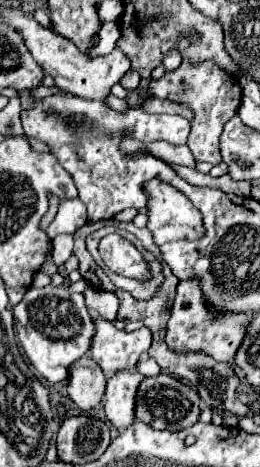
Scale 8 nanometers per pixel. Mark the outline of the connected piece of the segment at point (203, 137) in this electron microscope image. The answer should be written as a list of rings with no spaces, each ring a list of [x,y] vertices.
[[[186,59],[182,65],[166,73],[160,81],[152,81],[148,87],[150,97],[160,97],[160,99],[170,99],[178,103],[186,103],[194,111],[194,121],[192,121],[192,131],[188,137],[188,147],[197,162],[208,162],[213,166],[222,161],[220,151],[218,151],[218,139],[224,129],[224,123],[236,115],[242,89],[238,81],[230,75],[226,75],[218,65],[206,61],[200,65],[190,65]]]

